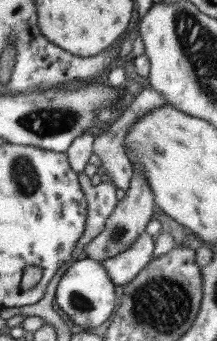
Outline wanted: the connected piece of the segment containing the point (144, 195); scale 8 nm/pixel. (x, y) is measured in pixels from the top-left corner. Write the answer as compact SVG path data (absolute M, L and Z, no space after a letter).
M135 163L135 165L132 165L131 172L132 180L125 191L124 197L116 202L113 212L106 218L102 231L86 245L84 249L86 258L100 262L122 253L145 231L146 224L152 218L154 200L152 192L149 190L146 182L144 182L144 171L141 171L139 163Z

